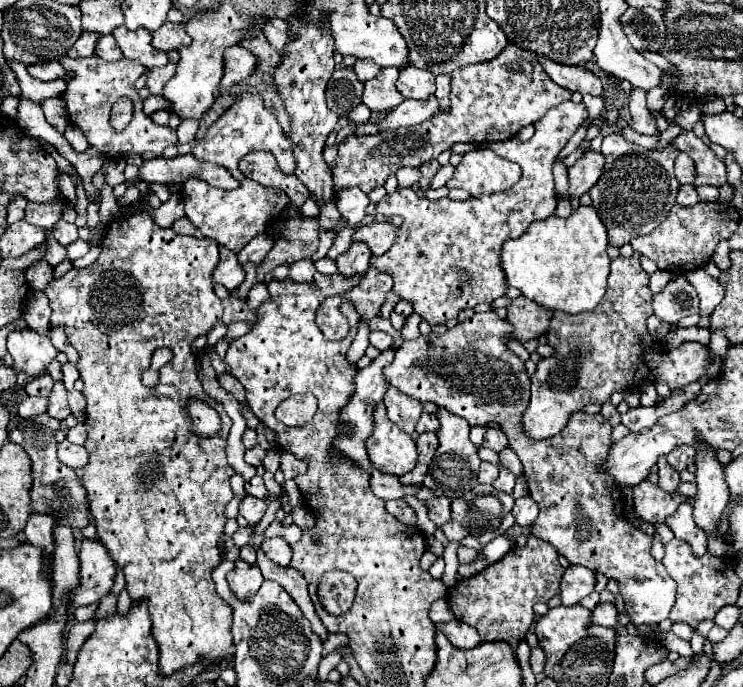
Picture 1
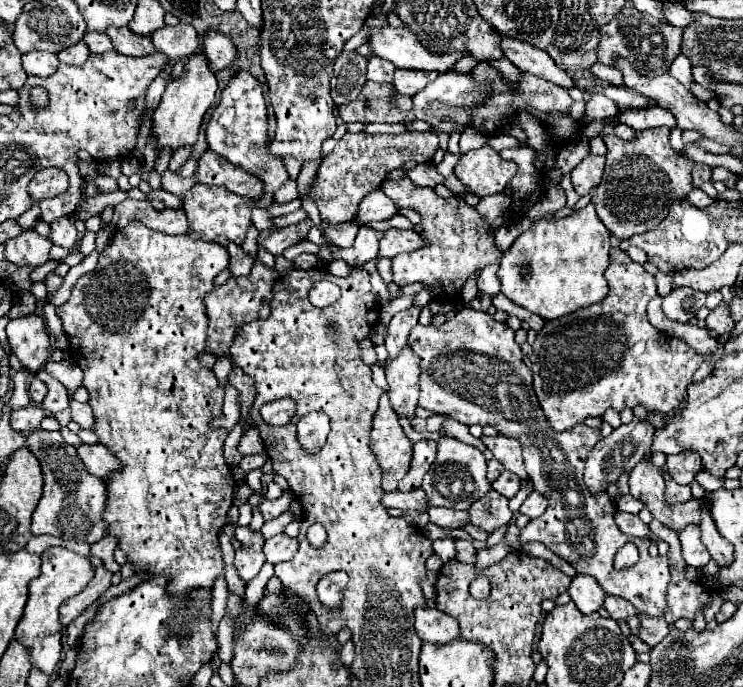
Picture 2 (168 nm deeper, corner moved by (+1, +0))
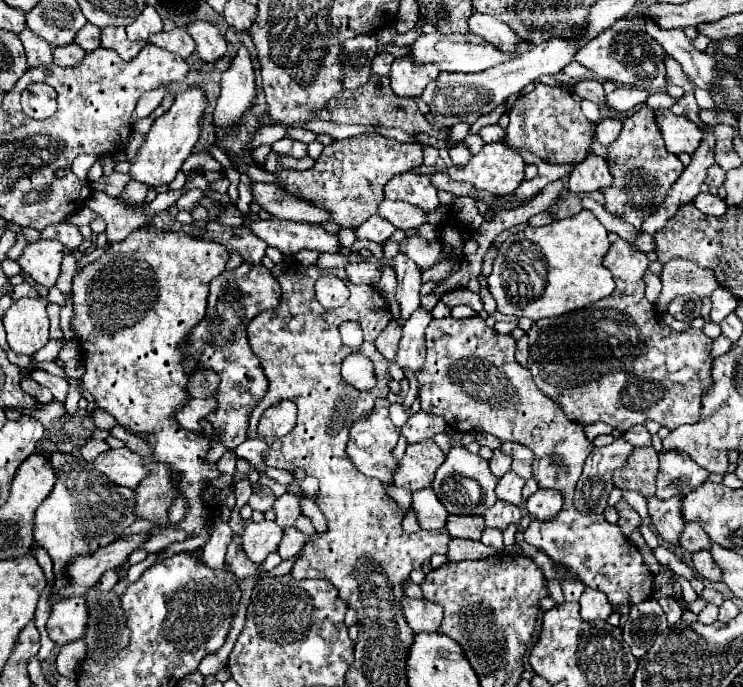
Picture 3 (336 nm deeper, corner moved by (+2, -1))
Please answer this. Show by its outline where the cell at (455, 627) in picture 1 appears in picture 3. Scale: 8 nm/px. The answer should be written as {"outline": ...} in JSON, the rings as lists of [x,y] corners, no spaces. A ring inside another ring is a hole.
{"outline":[[[405,598],[405,602],[401,604],[403,604],[403,614],[407,618],[407,624],[415,634],[439,630],[443,622],[441,606],[427,600],[415,600],[415,598]]]}

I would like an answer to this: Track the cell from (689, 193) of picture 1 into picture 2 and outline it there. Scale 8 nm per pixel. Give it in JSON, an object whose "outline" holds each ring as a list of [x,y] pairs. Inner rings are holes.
{"outline":[[[692,189],[692,193],[688,193],[688,201],[690,201],[694,207],[698,207],[698,209],[704,209],[704,207],[708,207],[708,205],[714,203],[714,199],[708,197],[702,189]]]}

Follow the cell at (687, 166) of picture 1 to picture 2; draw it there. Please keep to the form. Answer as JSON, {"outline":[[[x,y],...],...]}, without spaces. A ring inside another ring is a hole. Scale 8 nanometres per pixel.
{"outline":[[[696,163],[692,169],[692,185],[700,187],[702,183],[706,183],[710,179],[712,179],[712,167],[708,167],[704,163]]]}

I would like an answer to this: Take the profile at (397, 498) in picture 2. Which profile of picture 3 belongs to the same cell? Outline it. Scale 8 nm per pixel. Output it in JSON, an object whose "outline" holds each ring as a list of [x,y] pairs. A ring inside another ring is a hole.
{"outline":[[[431,488],[413,492],[413,510],[415,510],[419,526],[423,530],[443,530],[445,528],[447,510],[437,500],[437,496],[433,494]]]}

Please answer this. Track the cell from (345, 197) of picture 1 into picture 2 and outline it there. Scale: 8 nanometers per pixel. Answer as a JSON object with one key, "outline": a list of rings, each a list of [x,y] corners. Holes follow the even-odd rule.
{"outline":[[[376,189],[374,193],[370,193],[362,199],[356,221],[360,221],[362,225],[370,223],[370,221],[386,221],[398,213],[400,213],[400,209],[394,205],[394,201],[390,201],[390,197],[386,197],[382,193],[382,189]]]}

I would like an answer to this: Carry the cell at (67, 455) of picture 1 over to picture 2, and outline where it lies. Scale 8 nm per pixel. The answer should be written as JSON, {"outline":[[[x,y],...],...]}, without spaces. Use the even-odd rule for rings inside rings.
{"outline":[[[82,445],[78,447],[78,457],[96,477],[110,477],[122,469],[122,463],[104,445]]]}

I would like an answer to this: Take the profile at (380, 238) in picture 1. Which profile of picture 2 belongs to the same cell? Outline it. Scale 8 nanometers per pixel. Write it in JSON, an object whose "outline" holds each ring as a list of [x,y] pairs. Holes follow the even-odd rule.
{"outline":[[[390,229],[380,241],[380,257],[396,257],[398,253],[410,253],[414,249],[420,249],[422,245],[426,245],[426,241],[416,231]]]}

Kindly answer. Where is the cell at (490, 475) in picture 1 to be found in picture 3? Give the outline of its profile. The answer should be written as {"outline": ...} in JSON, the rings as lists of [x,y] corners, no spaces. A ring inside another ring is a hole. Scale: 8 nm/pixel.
{"outline":[[[493,450],[493,458],[489,460],[489,466],[491,466],[491,474],[501,478],[511,468],[511,458],[507,454],[501,454],[499,450]]]}

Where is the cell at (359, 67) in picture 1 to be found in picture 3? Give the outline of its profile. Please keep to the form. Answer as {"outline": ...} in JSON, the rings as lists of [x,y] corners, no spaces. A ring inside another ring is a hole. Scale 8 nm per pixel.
{"outline":[[[379,52],[373,60],[373,72],[379,76],[387,76],[391,72],[391,64],[393,64],[393,56],[387,52]]]}

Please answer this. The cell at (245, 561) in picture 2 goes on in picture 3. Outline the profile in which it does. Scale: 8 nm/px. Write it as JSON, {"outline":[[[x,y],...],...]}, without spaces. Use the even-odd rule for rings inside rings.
{"outline":[[[251,522],[245,532],[241,534],[241,546],[243,546],[243,552],[245,556],[255,562],[255,564],[261,564],[271,552],[277,550],[279,542],[281,542],[281,534],[283,534],[283,528],[279,528],[275,522]]]}

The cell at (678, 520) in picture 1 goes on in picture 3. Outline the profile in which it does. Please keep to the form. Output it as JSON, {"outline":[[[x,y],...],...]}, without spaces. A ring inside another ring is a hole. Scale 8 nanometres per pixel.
{"outline":[[[709,550],[691,552],[691,562],[693,562],[695,572],[697,572],[701,578],[709,578],[709,580],[713,580],[713,582],[719,582],[719,580],[721,580],[719,566],[713,562]]]}

